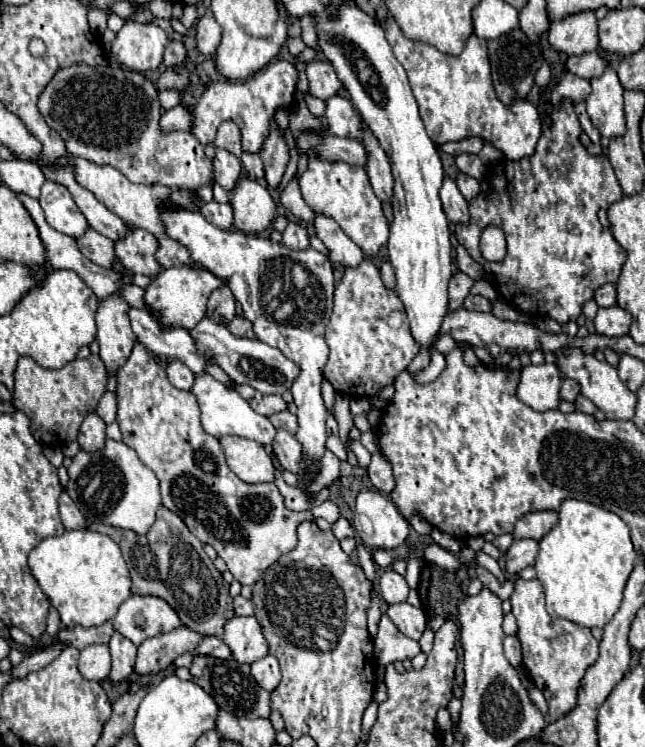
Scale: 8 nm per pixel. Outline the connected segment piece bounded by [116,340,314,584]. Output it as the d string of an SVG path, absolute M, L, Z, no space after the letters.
M138 340L134 342L132 354L128 356L126 364L120 370L116 370L116 380L118 380L116 422L122 430L122 442L132 450L136 450L140 460L156 474L160 482L162 504L168 510L182 516L188 530L200 542L216 548L218 556L226 562L234 580L238 580L240 584L254 584L282 554L288 554L288 550L296 546L296 526L302 520L314 520L312 514L308 510L306 512L288 510L274 482L264 482L264 484L242 482L226 464L224 450L218 438L202 430L196 396L192 392L174 388L166 378L166 370Z

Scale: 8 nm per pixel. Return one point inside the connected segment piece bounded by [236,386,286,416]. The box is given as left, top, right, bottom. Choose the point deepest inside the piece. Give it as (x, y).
(263, 404)

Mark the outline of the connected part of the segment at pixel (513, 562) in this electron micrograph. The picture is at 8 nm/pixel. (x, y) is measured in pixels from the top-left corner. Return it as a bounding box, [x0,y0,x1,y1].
[506,540,538,576]

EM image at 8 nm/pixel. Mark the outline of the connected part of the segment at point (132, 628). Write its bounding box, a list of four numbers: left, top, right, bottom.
[112,596,182,646]

